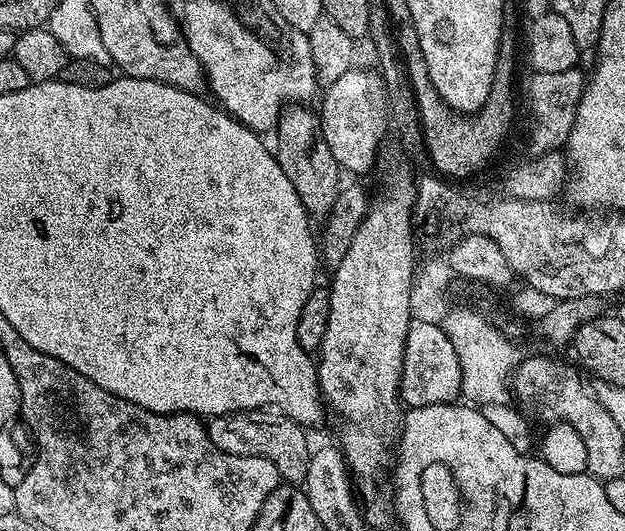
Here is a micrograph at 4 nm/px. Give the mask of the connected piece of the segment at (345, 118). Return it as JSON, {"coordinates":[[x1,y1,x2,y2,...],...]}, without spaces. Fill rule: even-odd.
{"coordinates":[[354,69,343,73,339,81,328,84,320,96,321,132,331,149,331,157,341,166,342,172,361,175,373,167,381,138,387,131,387,106,385,87,372,71],[325,91,325,96,324,95]]}

